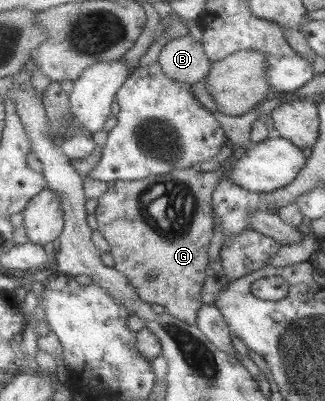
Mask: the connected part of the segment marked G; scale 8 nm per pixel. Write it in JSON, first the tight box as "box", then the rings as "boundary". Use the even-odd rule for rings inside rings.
{"box":[96,161,230,325],"boundary":[[[224,161],[219,169],[208,172],[196,167],[179,168],[140,180],[114,181],[114,185],[96,202],[96,231],[109,244],[109,253],[114,259],[113,269],[126,277],[142,301],[163,306],[164,312],[189,325],[195,324],[197,310],[202,306],[199,292],[208,262],[206,249],[213,232],[210,197],[228,167],[230,165]]]}

